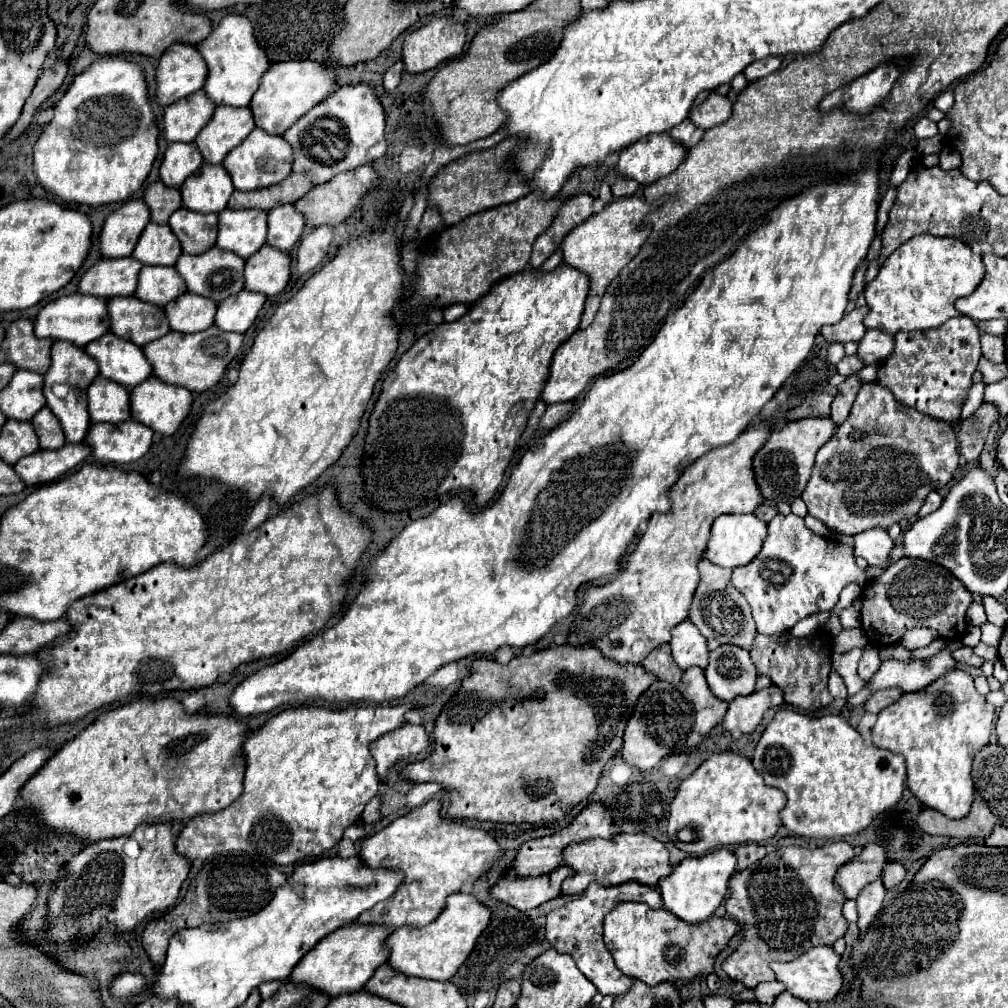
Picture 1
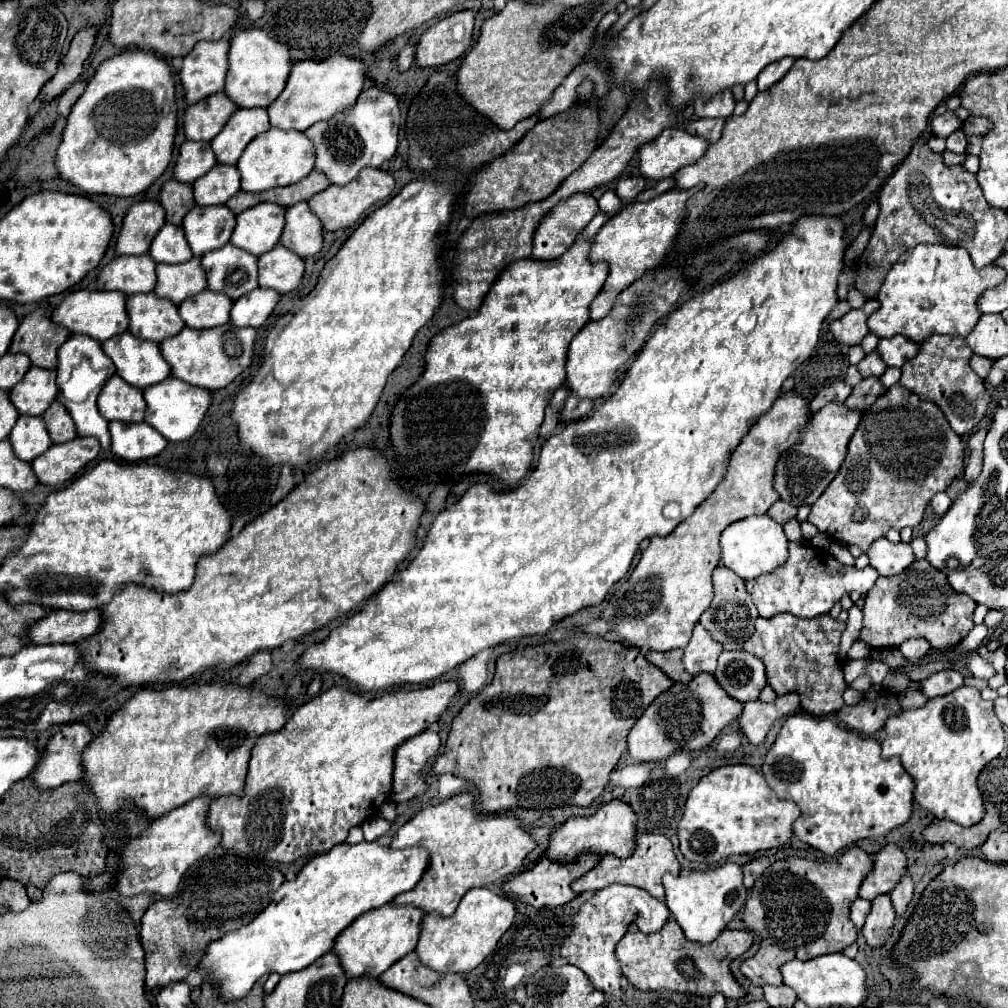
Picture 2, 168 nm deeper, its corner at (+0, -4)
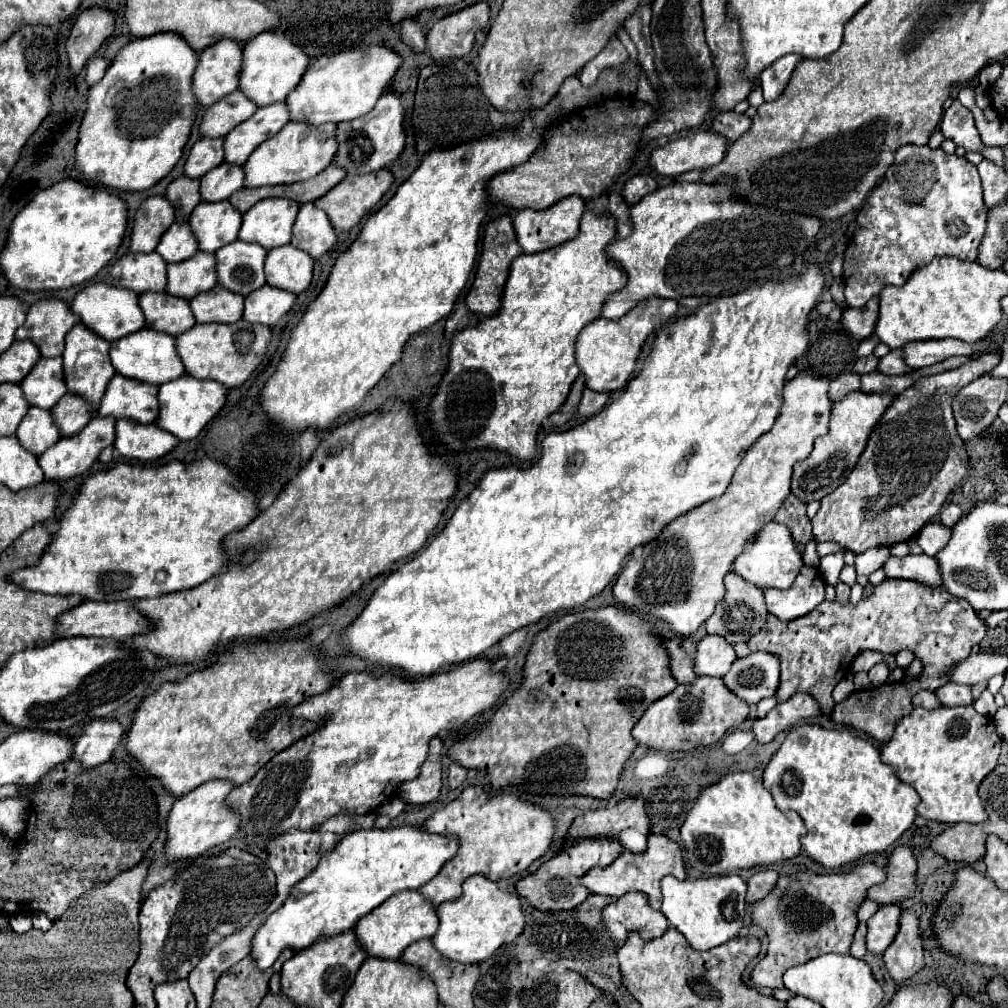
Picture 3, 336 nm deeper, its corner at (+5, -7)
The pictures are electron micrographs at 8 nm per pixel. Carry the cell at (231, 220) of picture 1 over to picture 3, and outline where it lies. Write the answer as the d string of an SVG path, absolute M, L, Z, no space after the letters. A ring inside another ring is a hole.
M285 197L263 199L243 215L239 237L243 241L255 241L267 249L287 245L299 207L297 201Z

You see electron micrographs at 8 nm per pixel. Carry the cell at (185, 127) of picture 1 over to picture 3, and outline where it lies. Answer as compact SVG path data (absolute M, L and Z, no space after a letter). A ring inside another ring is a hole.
M235 91L223 97L219 103L205 109L199 131L205 137L223 137L227 135L227 131L249 119L255 111L257 105L243 91Z

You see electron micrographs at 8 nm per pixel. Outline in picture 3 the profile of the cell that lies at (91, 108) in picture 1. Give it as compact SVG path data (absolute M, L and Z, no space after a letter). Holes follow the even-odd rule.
M173 31L133 39L125 45L105 77L89 89L87 113L79 129L77 143L77 167L85 179L95 181L109 189L119 191L143 191L161 181L181 159L185 143L189 141L191 127L195 123L197 99L191 87L199 55Z

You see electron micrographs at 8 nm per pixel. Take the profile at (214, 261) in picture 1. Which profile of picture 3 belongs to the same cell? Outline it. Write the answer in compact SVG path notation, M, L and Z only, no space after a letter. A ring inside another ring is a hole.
M233 241L215 251L217 255L217 281L235 293L249 295L263 287L265 281L265 257L267 249L259 243Z

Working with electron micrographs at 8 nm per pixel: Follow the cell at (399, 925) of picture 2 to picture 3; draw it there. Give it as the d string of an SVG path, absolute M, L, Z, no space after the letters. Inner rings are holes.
M401 891L383 903L383 907L375 907L375 911L367 913L355 925L355 933L361 945L367 949L367 955L383 957L383 959L397 959L401 953L415 941L433 937L439 927L439 917L433 903L423 897L419 891Z

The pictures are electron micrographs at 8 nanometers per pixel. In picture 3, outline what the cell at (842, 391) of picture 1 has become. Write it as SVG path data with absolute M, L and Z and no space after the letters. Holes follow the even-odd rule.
M919 369L919 371L913 371L909 375L899 375L899 377L889 377L889 375L883 375L879 371L873 371L873 373L867 373L861 377L861 391L865 393L893 393L893 395L899 395L901 391L905 391L915 379L923 377L923 375L929 375L927 369Z

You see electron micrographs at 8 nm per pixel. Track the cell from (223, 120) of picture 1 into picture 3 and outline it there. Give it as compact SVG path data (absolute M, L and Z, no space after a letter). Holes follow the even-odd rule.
M285 103L259 107L253 117L237 125L225 137L225 161L243 165L263 141L277 135L287 123L289 123L289 111Z

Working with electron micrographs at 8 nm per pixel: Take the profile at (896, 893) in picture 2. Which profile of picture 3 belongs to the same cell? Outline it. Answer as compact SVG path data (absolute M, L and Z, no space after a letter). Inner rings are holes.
M903 911L901 929L895 941L885 949L883 959L887 973L893 977L897 985L901 985L905 979L913 977L917 971L923 969L925 959L923 959L923 947L919 939L919 925L915 913Z

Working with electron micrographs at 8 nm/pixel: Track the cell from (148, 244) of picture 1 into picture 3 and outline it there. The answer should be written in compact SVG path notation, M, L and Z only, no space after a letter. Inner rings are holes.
M173 223L165 235L161 237L161 243L157 245L157 253L167 261L185 261L197 253L197 239L189 227L189 223Z

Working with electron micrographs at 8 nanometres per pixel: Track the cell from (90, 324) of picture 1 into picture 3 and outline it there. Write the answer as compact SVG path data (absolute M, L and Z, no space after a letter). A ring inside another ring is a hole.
M93 283L83 291L79 291L77 297L73 299L71 311L81 317L83 325L87 325L91 331L95 331L107 341L123 339L145 327L145 317L143 311L139 309L139 293L127 291L123 287L111 287L107 283Z

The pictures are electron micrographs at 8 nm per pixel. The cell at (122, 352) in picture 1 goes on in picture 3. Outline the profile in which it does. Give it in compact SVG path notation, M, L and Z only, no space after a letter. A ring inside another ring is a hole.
M141 329L133 335L119 339L119 341L113 341L109 353L111 353L111 363L117 373L137 379L137 381L143 381L143 383L163 385L163 383L173 381L185 373L185 367L183 367L179 355L177 355L177 349L175 349L175 337L171 337L167 333Z

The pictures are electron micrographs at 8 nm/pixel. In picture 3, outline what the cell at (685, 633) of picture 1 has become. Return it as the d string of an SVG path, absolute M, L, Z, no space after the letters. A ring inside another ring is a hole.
M707 635L697 643L697 657L695 657L695 673L697 675L711 675L723 677L735 663L737 655L731 643L727 643L719 635Z

